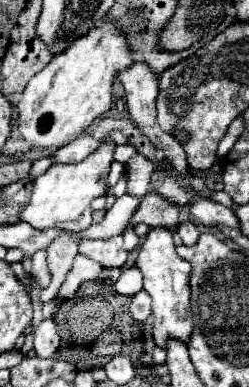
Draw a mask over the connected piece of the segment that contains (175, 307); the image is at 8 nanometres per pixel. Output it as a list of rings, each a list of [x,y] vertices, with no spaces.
[[[151,227],[145,241],[137,249],[135,267],[143,273],[143,289],[153,299],[153,339],[157,347],[165,349],[165,339],[175,337],[187,343],[193,329],[193,315],[189,309],[189,263],[175,251],[173,231],[167,227]]]

